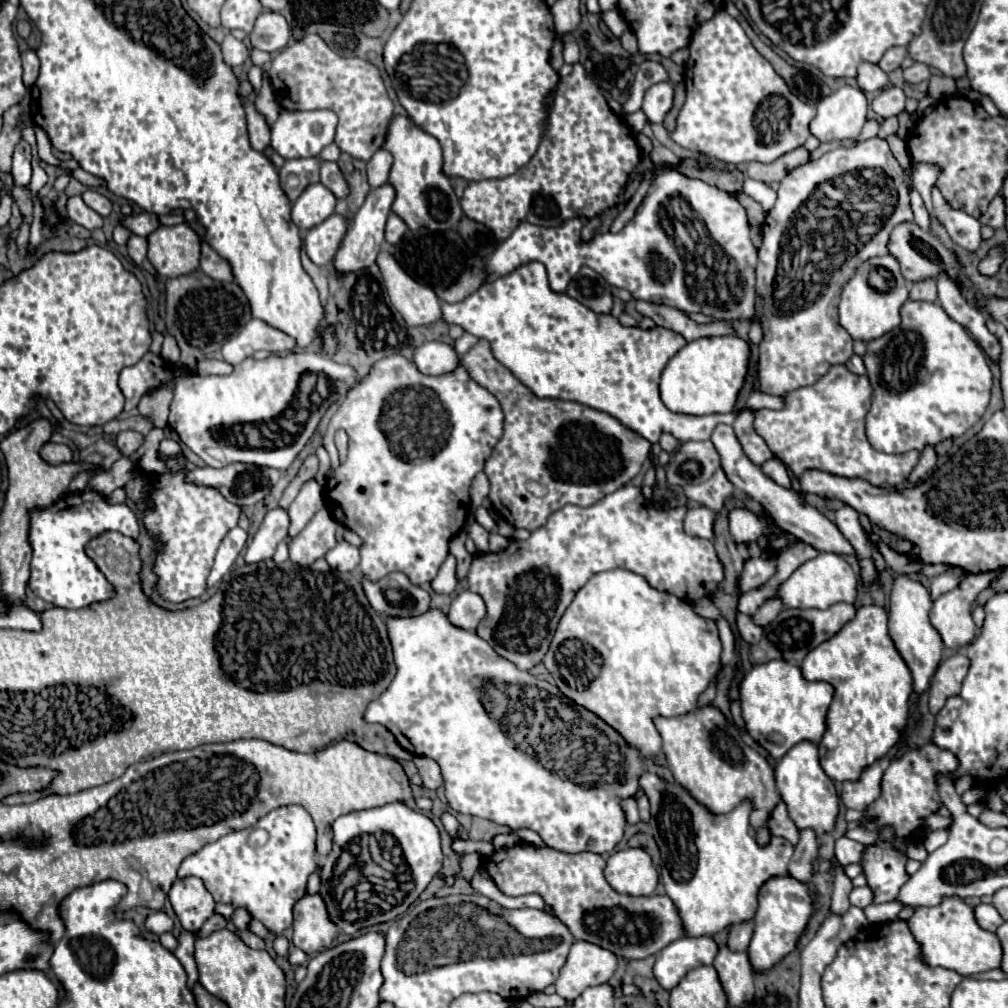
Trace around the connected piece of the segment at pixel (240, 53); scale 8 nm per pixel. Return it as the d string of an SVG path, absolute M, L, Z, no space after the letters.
M228 34L220 46L222 46L224 62L228 66L240 66L248 58L248 48L244 46L244 42L236 40L232 34Z

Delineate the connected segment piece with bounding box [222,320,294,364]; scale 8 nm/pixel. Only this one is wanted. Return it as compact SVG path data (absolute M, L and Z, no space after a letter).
M250 320L236 338L222 346L224 360L230 364L238 364L258 350L286 354L294 350L294 340L262 320Z

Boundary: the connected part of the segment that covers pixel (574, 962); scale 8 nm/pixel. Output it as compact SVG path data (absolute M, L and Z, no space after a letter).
M574 942L568 954L568 962L554 982L556 994L574 1000L586 988L604 984L618 968L618 958L610 950L592 942Z

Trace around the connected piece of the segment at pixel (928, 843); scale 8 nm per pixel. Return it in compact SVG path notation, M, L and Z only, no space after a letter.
M934 830L934 832L930 832L930 834L926 836L926 840L924 840L926 852L930 854L932 850L940 848L940 846L946 842L946 838L948 838L948 832L946 832L946 830Z

